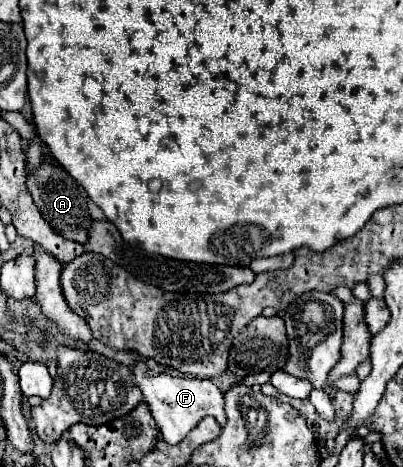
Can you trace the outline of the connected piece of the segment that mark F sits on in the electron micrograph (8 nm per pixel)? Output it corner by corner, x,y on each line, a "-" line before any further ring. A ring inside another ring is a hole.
136,360
130,368
132,382
142,392
142,402
150,408
152,418
156,420
160,432
164,434
166,442
178,444
186,438
186,434
204,418
214,416
220,426
226,424
226,412
224,412
224,394
212,384
210,380
200,378
186,378
186,376
170,376
170,374
156,374
150,376
150,368
144,360

